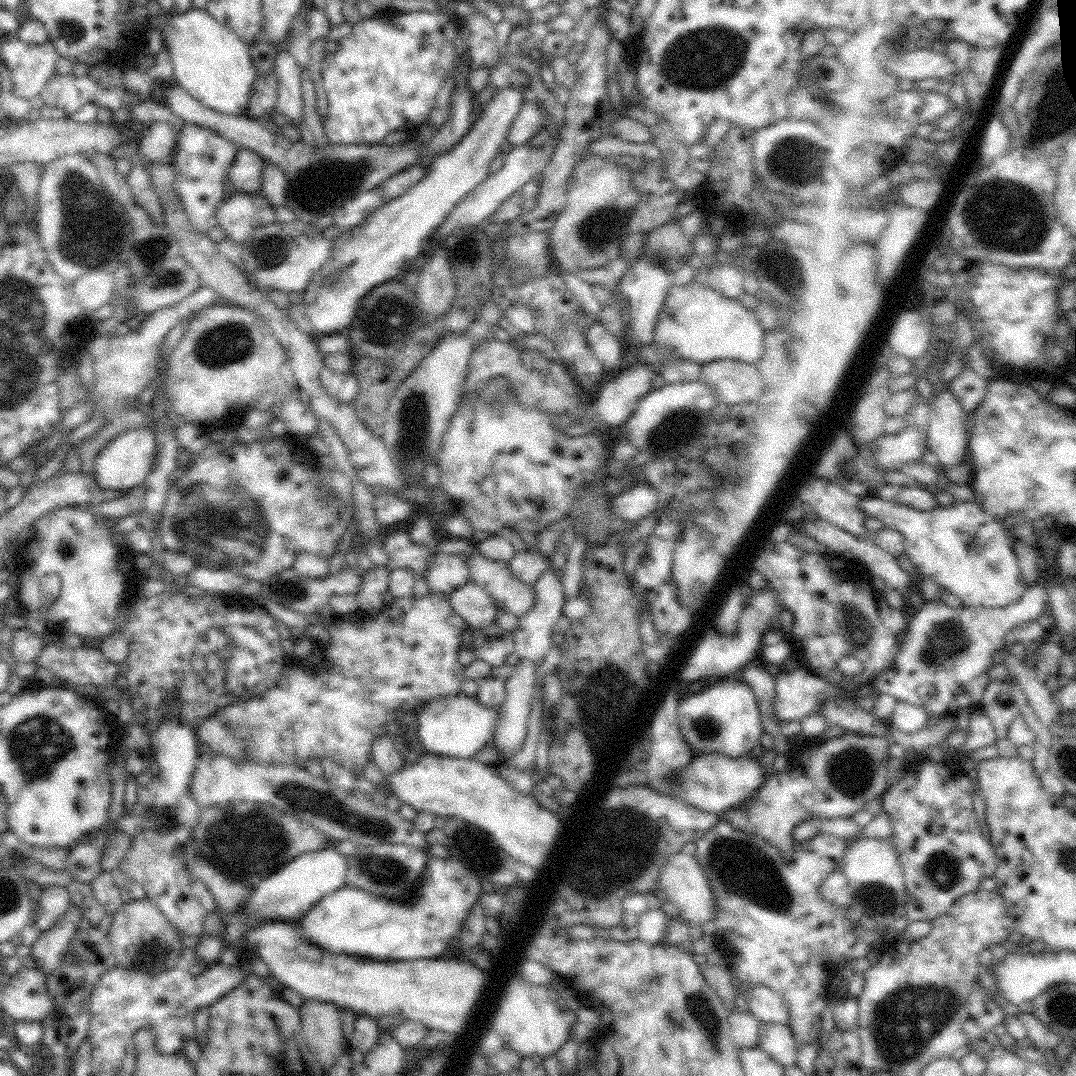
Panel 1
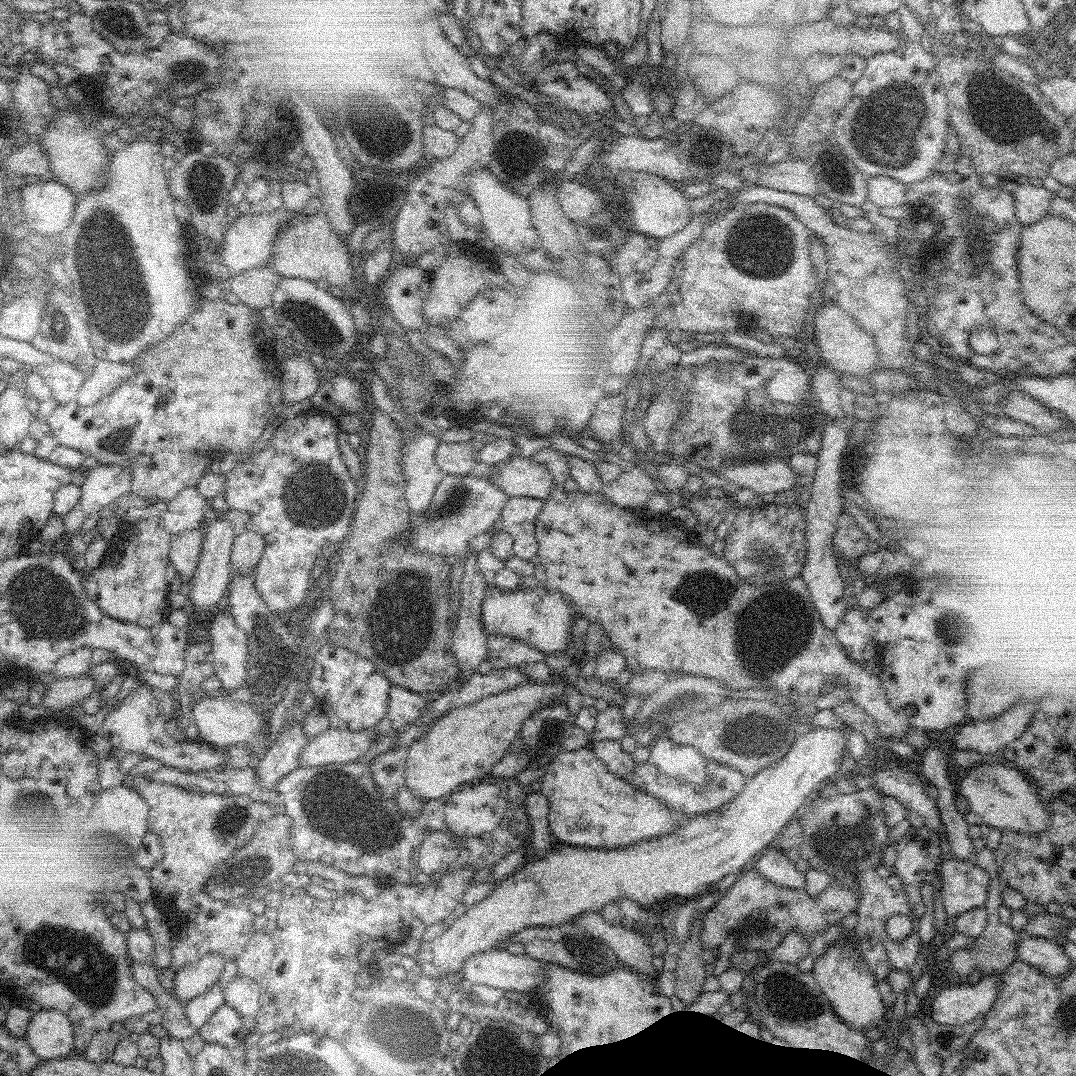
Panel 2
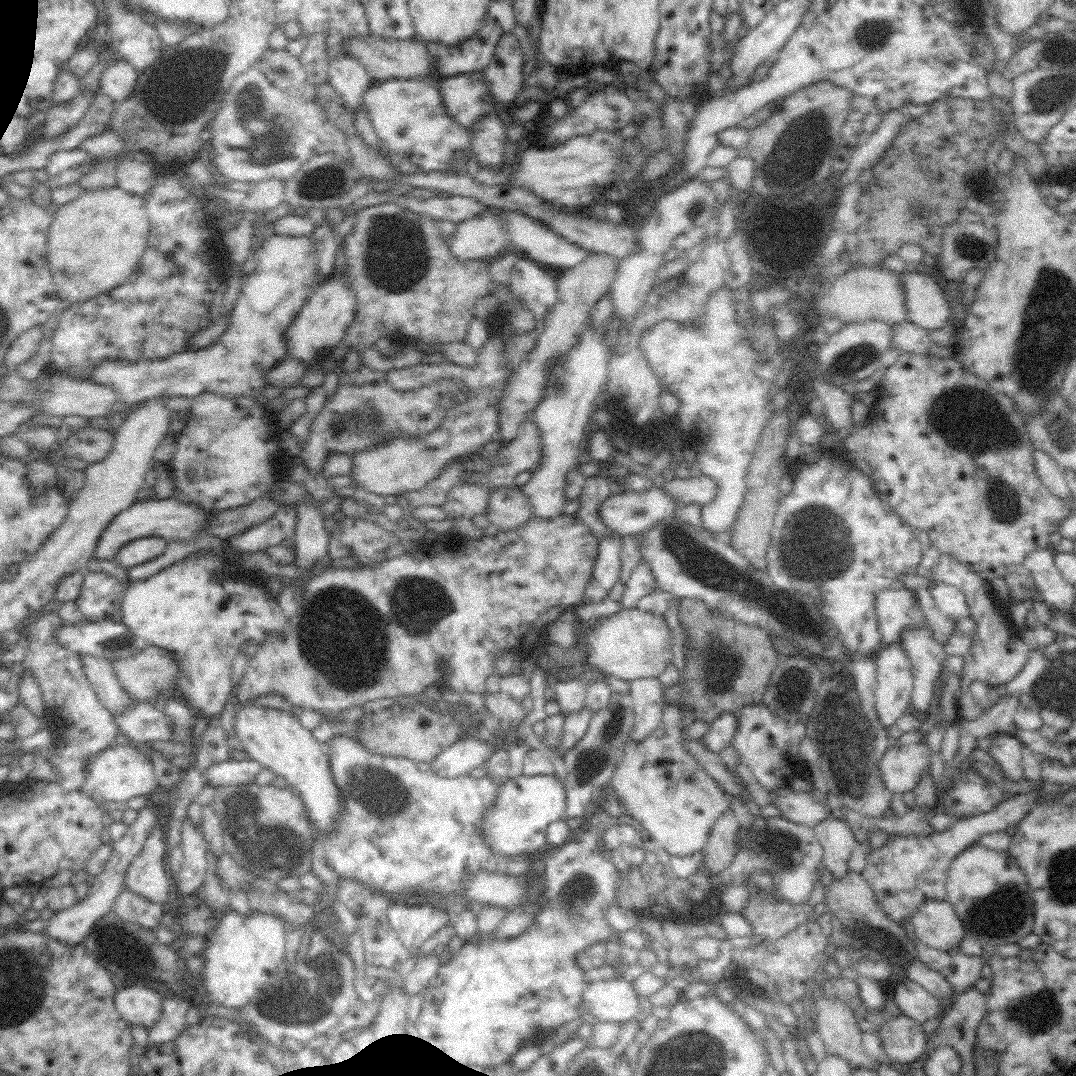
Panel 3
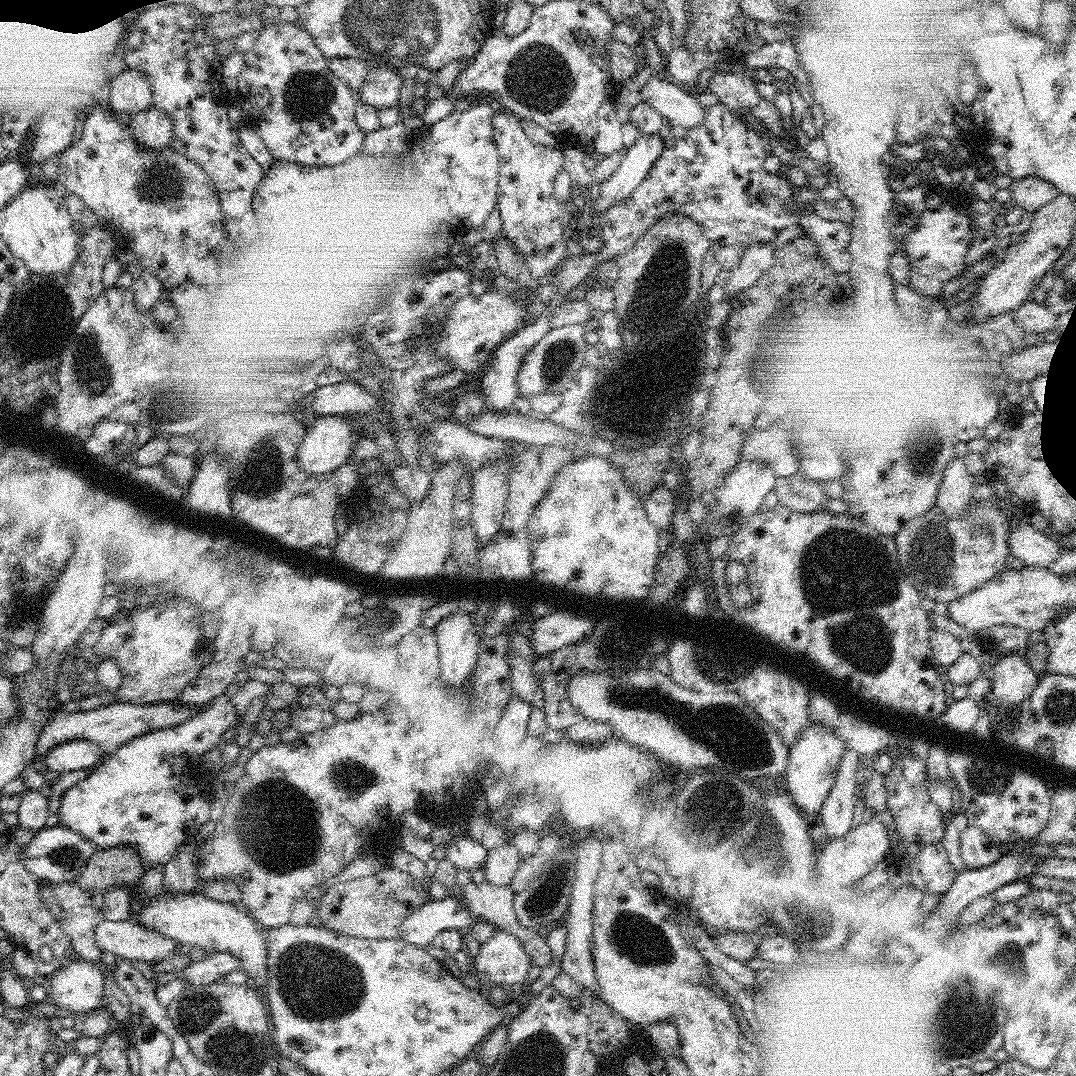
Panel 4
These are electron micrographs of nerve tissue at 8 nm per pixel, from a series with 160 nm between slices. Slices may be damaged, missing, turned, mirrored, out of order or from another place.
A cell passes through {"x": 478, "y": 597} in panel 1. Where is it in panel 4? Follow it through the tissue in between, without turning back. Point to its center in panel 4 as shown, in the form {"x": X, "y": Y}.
{"x": 513, "y": 726}

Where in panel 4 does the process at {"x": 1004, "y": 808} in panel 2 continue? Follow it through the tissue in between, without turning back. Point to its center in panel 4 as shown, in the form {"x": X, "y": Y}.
{"x": 79, "y": 986}

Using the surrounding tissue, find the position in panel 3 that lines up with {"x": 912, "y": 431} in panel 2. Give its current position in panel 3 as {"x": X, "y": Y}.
{"x": 227, "y": 426}

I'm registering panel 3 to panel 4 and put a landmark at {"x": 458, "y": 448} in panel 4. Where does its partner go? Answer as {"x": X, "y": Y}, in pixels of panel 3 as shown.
{"x": 593, "y": 264}

